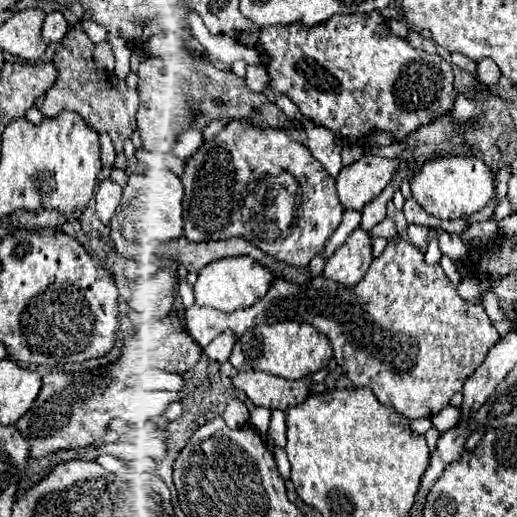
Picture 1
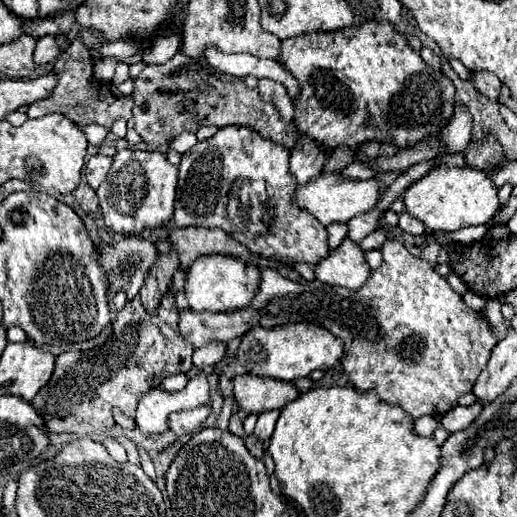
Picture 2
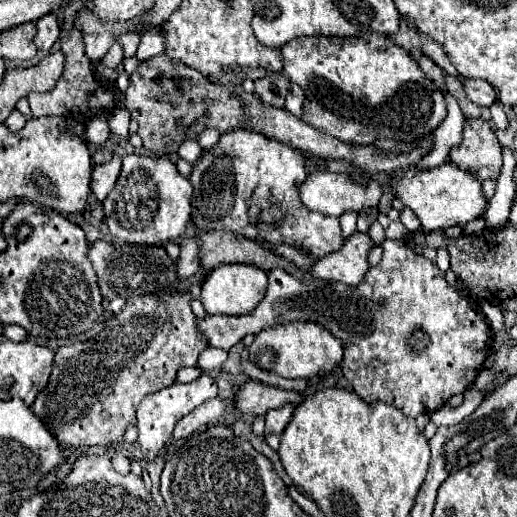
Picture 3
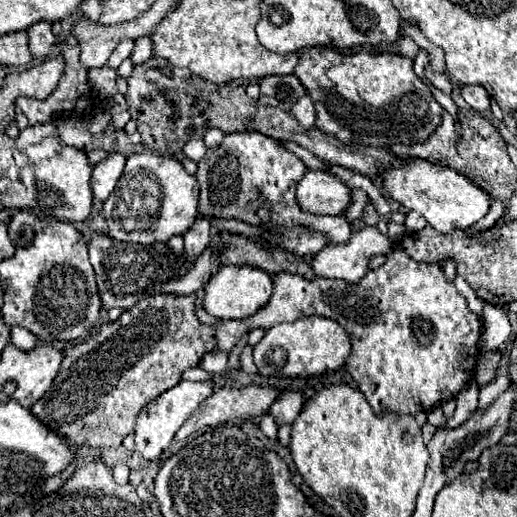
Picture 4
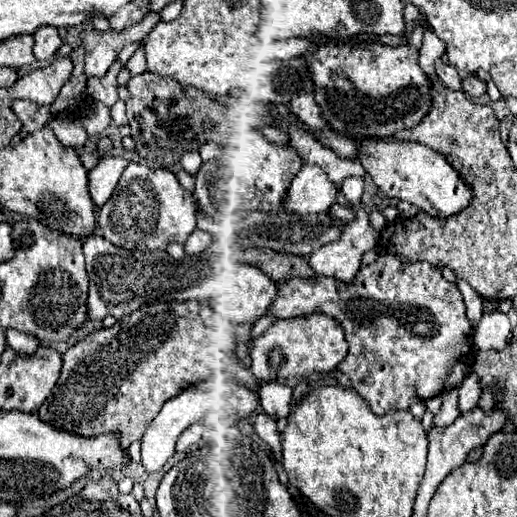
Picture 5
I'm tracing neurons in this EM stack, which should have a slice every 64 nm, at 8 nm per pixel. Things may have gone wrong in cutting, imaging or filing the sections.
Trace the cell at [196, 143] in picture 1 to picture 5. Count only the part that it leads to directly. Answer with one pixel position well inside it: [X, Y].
[191, 162]

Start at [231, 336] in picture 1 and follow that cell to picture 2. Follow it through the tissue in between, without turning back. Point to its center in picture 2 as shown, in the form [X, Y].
[205, 359]

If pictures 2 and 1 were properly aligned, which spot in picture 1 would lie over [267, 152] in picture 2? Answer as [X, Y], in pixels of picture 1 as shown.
[281, 146]

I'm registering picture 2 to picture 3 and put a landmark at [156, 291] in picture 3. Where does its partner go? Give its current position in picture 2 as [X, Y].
[147, 291]

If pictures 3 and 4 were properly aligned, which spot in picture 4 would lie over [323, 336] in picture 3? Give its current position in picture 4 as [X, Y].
[329, 331]

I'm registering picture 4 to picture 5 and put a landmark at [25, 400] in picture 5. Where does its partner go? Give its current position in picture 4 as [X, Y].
[24, 396]

